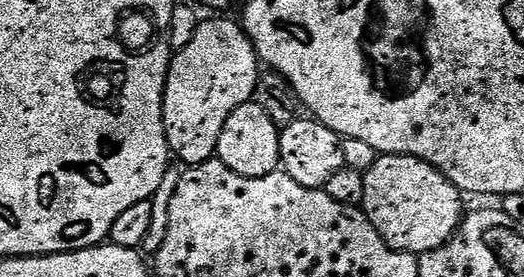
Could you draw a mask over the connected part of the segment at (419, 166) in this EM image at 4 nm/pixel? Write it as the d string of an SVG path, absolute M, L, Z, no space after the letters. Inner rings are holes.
M382 154L376 166L364 174L361 209L390 248L421 254L442 248L453 238L464 219L462 200L456 185L428 162L415 156Z

